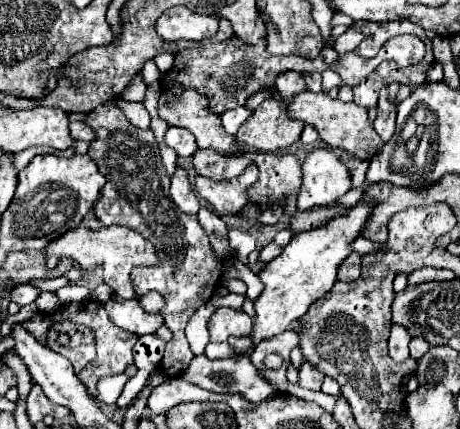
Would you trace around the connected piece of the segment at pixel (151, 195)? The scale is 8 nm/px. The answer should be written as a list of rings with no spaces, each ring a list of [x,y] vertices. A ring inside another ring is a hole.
[[[105,105],[93,109],[85,123],[97,133],[97,139],[89,143],[87,155],[95,159],[101,175],[107,179],[101,199],[95,205],[97,219],[103,225],[125,225],[133,231],[139,231],[157,247],[161,265],[139,267],[133,271],[131,281],[137,299],[149,291],[157,291],[165,299],[165,305],[159,313],[165,319],[165,325],[173,331],[173,339],[165,345],[161,371],[167,377],[179,377],[193,359],[185,339],[185,325],[189,317],[213,297],[223,275],[223,263],[213,253],[209,237],[199,225],[197,215],[185,215],[177,211],[177,205],[169,199],[171,179],[161,163],[157,141],[153,139],[151,129],[133,127],[121,109]]]

